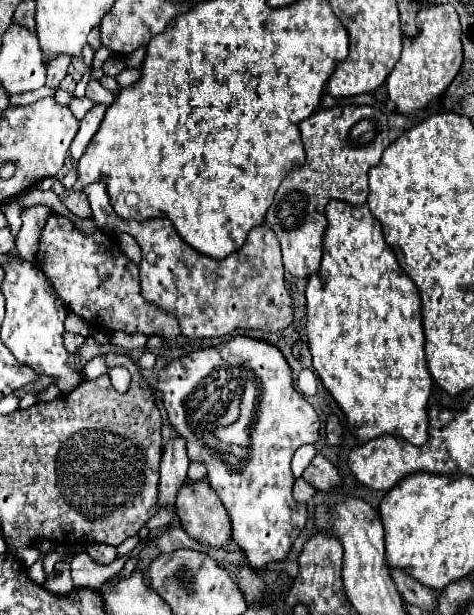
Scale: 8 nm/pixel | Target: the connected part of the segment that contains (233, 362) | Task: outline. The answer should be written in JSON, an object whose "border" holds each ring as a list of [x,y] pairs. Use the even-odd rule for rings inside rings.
{"border":[[[234,336],[218,346],[174,358],[158,372],[158,382],[150,388],[162,398],[172,428],[186,440],[188,458],[206,466],[208,484],[232,518],[232,540],[246,552],[250,566],[254,570],[264,570],[268,562],[284,560],[308,520],[308,508],[292,500],[294,476],[290,472],[290,460],[302,444],[318,440],[320,418],[302,394],[294,390],[292,368],[280,348],[266,340]],[[240,418],[248,422],[248,434],[252,438],[250,450],[240,450],[240,442],[234,442],[234,438],[226,436],[226,432],[218,432],[226,428],[226,422],[238,422]]]}

